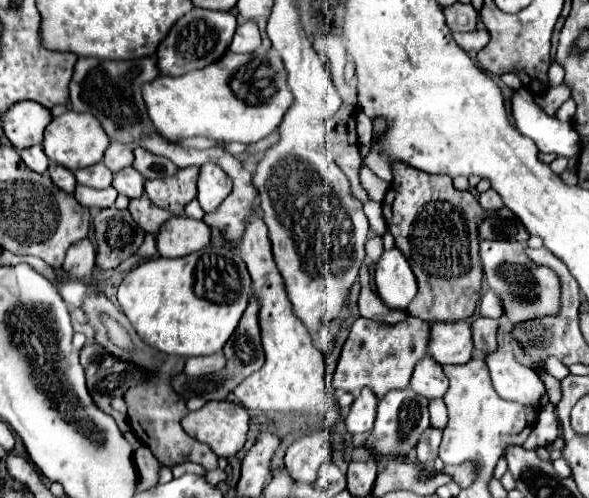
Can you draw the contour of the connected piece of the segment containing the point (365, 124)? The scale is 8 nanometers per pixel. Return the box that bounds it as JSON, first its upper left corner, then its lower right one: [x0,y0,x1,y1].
[357,112,373,156]

